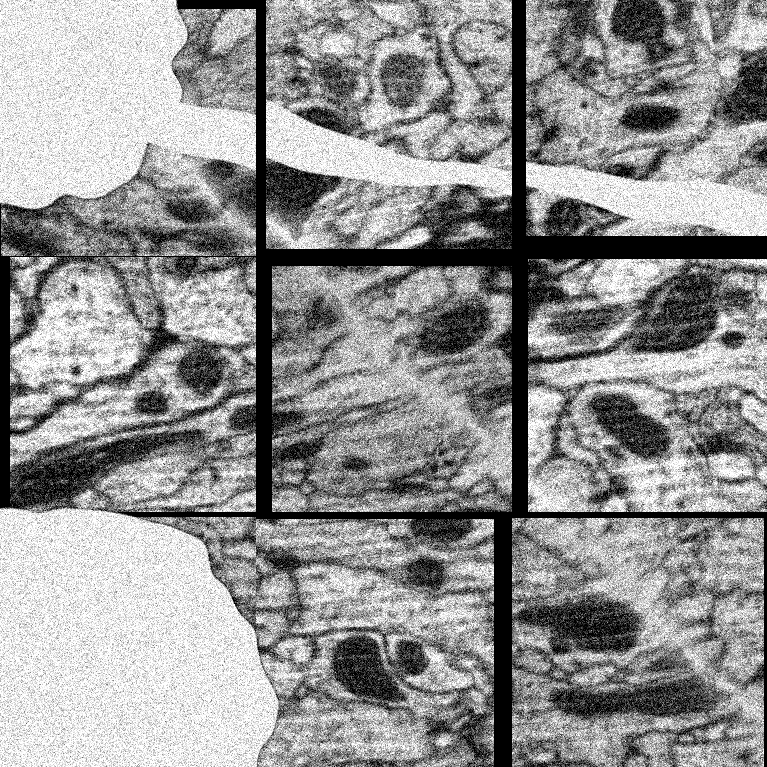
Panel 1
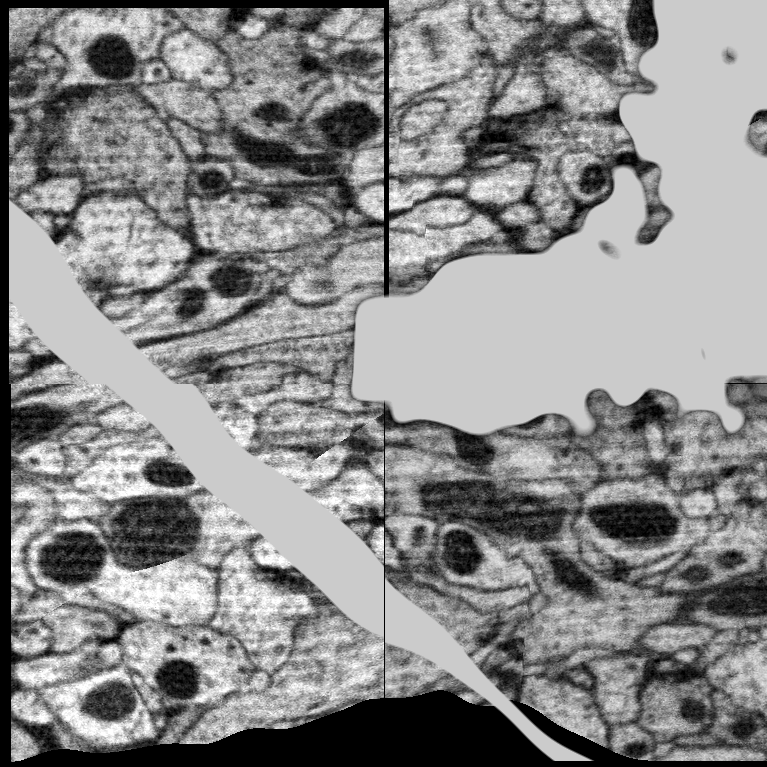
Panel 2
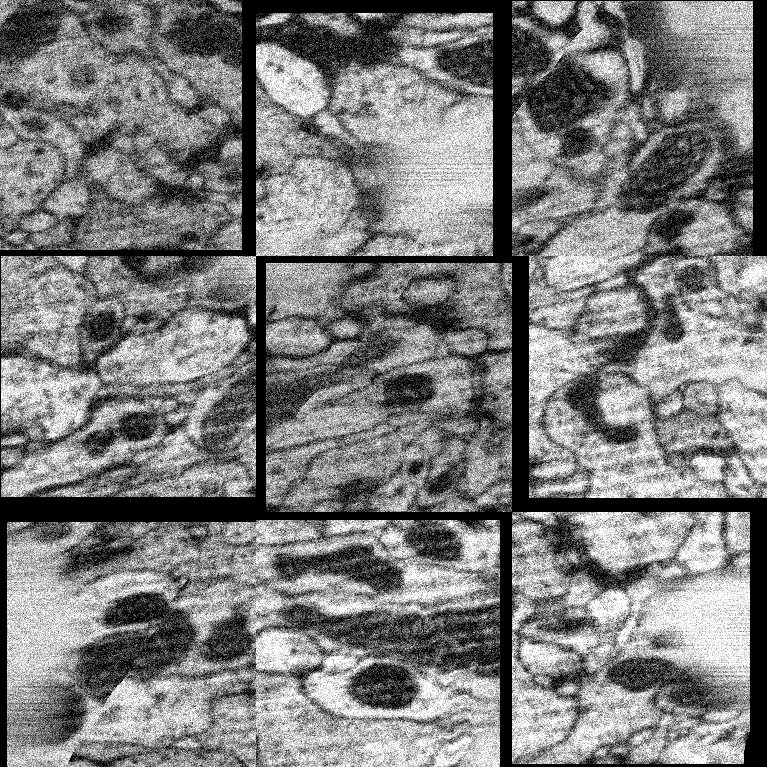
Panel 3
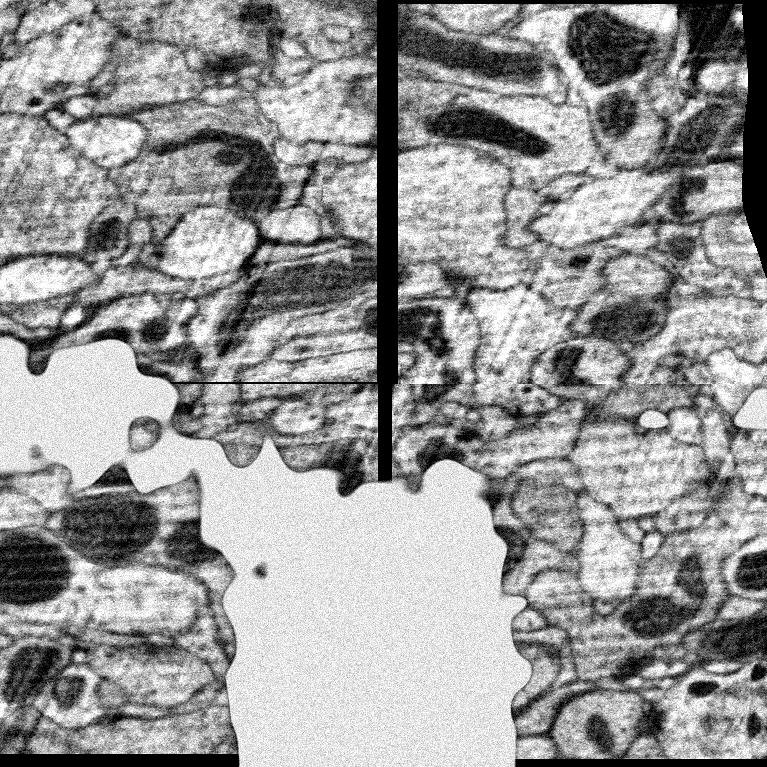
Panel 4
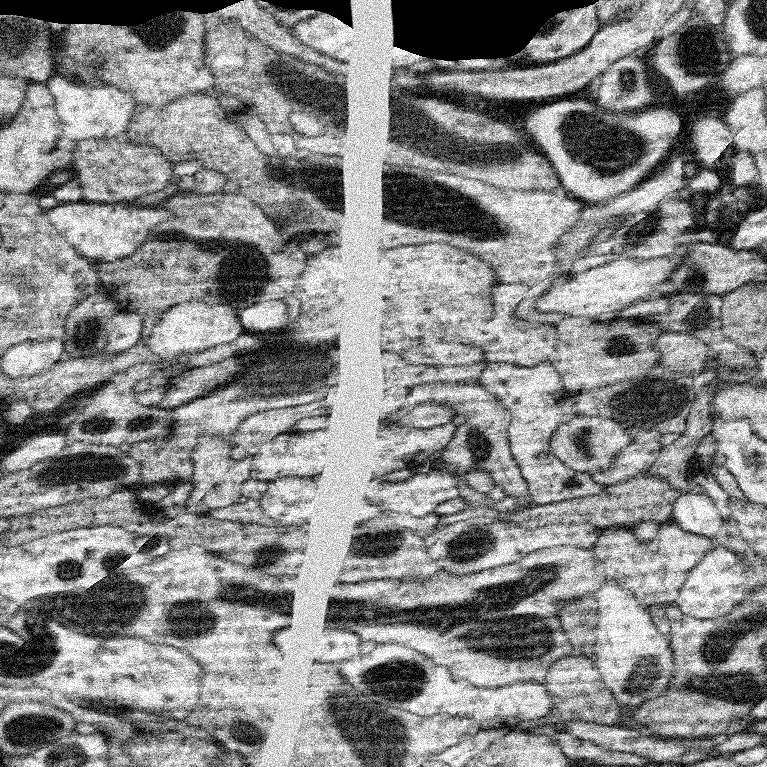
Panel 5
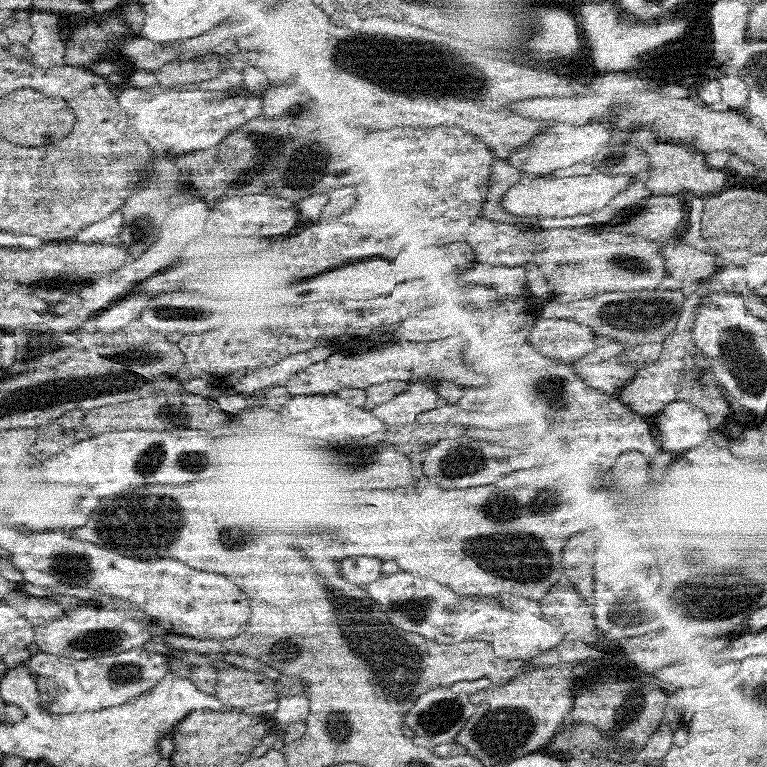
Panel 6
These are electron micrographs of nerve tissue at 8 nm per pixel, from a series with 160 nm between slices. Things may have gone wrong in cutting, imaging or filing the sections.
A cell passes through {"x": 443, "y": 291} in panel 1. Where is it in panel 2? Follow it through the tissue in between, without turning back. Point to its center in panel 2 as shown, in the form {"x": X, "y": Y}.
{"x": 445, "y": 211}

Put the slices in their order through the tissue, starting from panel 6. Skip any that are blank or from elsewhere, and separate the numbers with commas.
6, 5, 4, 3, 2, 1

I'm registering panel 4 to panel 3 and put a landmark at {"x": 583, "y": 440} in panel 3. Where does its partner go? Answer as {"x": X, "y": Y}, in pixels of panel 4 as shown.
{"x": 566, "y": 393}

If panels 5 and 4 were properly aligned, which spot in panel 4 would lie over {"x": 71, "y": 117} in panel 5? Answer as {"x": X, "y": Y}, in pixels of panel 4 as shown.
{"x": 94, "y": 28}

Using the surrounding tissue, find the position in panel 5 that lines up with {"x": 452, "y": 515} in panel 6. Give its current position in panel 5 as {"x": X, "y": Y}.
{"x": 462, "y": 597}

